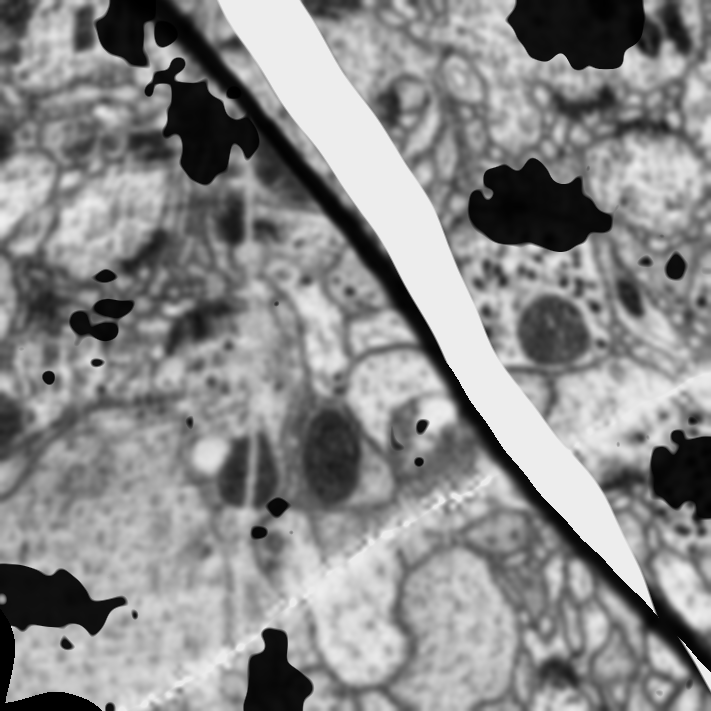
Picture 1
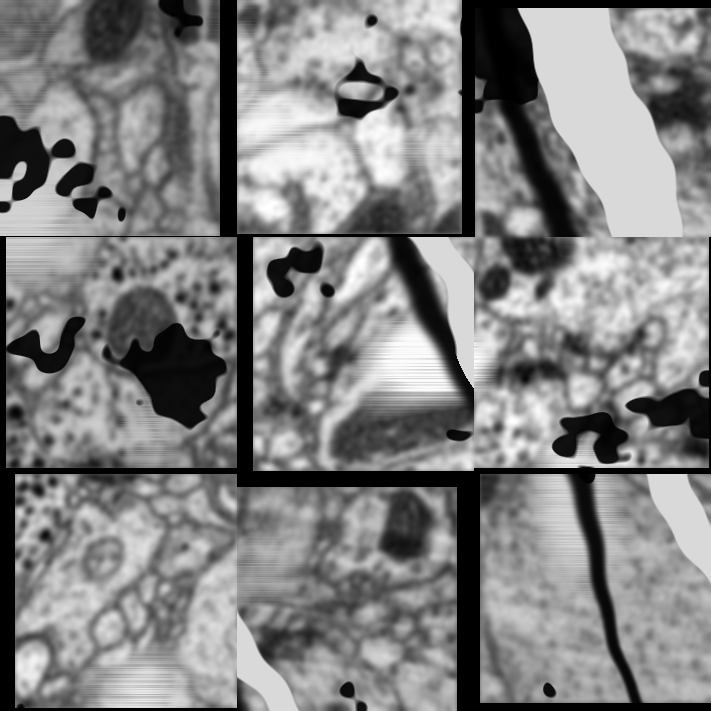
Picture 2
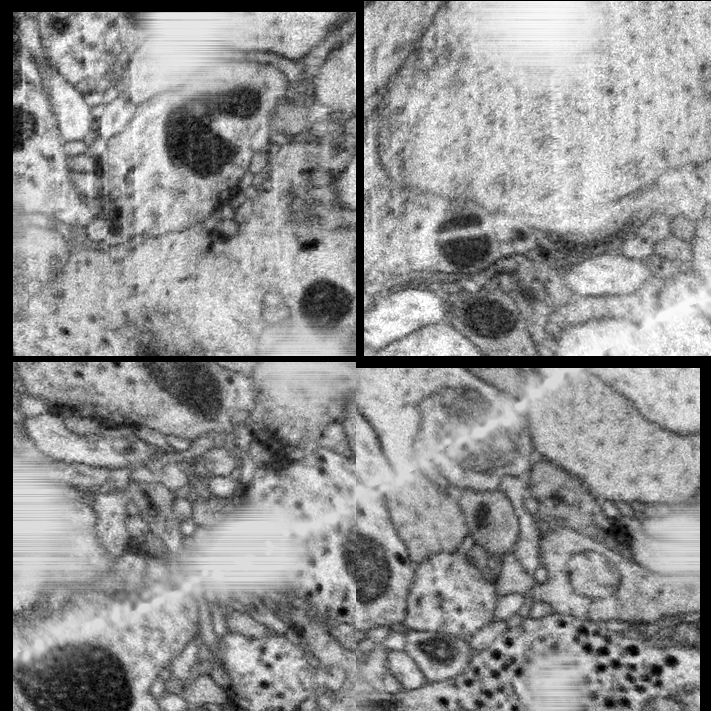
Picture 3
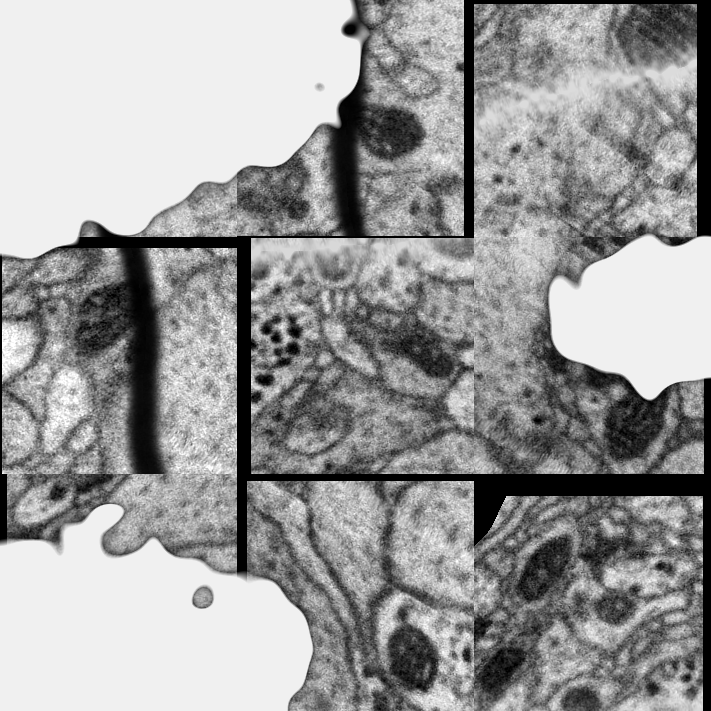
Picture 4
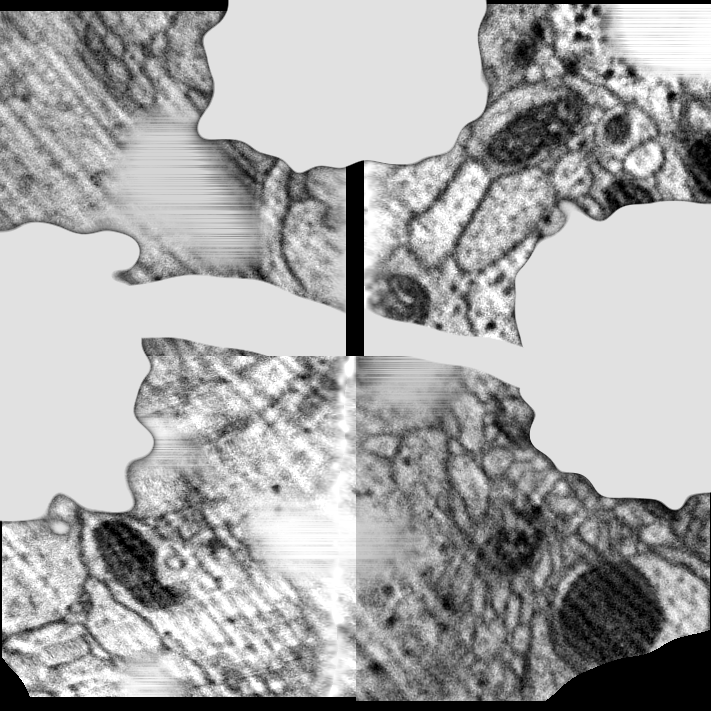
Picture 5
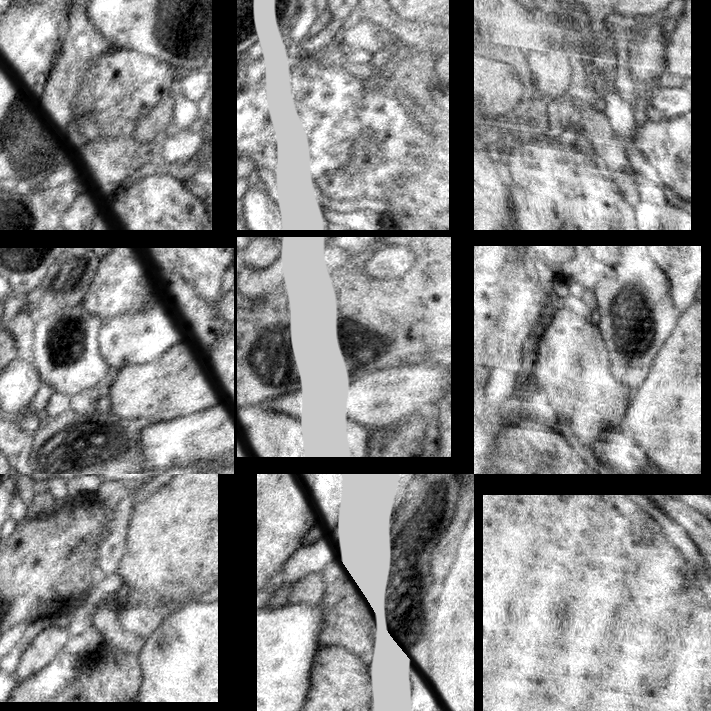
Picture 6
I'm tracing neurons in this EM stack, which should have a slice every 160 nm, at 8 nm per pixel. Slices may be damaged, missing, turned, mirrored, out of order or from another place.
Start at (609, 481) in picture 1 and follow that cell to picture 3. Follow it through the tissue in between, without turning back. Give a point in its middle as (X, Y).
(449, 594)

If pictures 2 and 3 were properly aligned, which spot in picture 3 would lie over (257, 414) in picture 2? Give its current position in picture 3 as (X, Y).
(183, 486)

